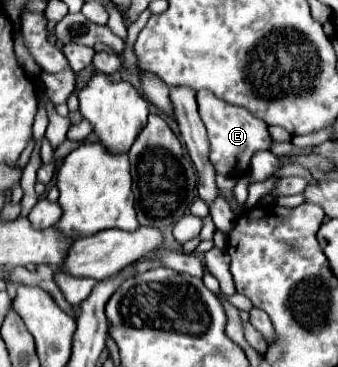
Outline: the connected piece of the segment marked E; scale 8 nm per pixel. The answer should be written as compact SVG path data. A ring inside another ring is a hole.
M201 89L197 91L197 105L201 121L205 123L207 137L209 137L209 161L215 167L215 173L223 173L227 177L241 177L251 163L251 157L257 151L269 151L273 139L269 135L267 123L261 123L255 115L249 115L243 107L229 105L217 99L211 91Z

